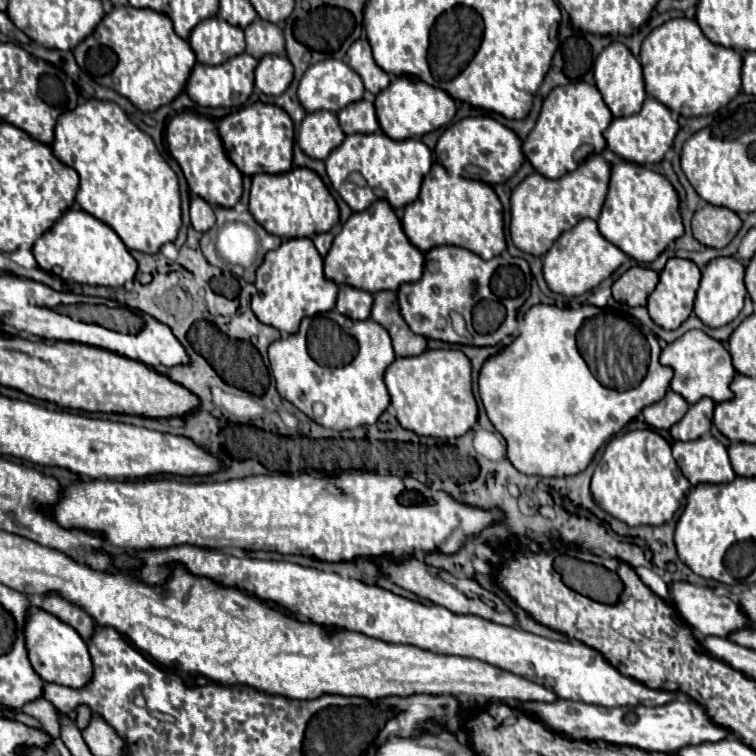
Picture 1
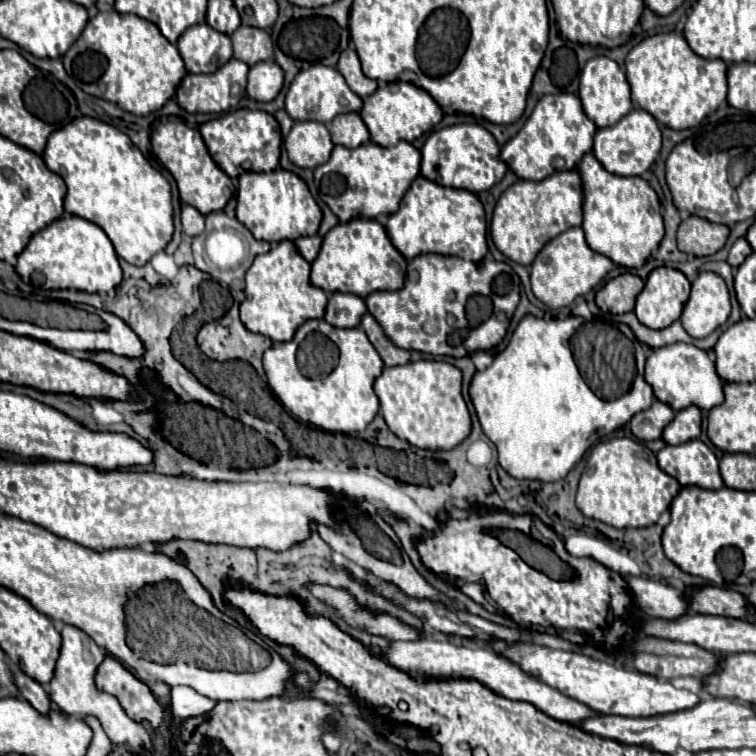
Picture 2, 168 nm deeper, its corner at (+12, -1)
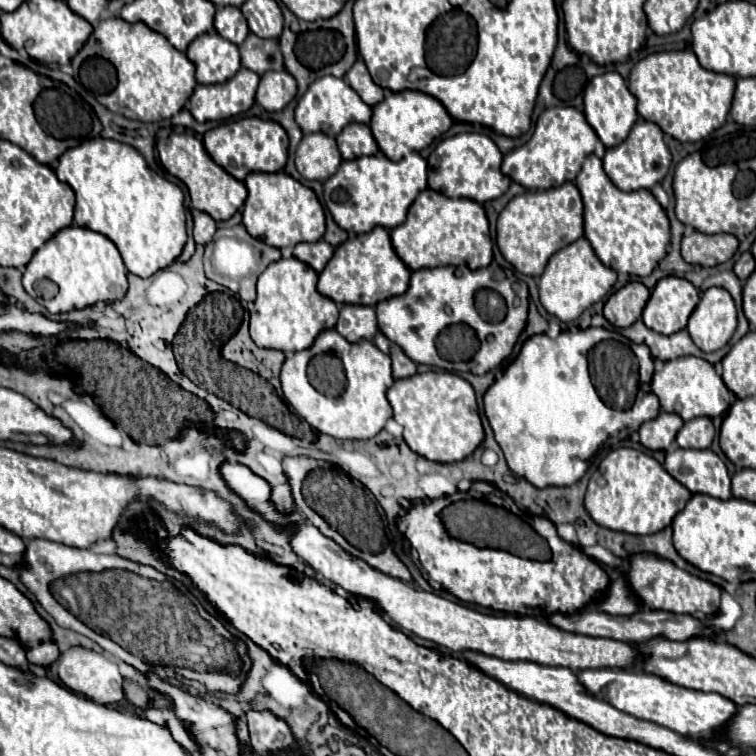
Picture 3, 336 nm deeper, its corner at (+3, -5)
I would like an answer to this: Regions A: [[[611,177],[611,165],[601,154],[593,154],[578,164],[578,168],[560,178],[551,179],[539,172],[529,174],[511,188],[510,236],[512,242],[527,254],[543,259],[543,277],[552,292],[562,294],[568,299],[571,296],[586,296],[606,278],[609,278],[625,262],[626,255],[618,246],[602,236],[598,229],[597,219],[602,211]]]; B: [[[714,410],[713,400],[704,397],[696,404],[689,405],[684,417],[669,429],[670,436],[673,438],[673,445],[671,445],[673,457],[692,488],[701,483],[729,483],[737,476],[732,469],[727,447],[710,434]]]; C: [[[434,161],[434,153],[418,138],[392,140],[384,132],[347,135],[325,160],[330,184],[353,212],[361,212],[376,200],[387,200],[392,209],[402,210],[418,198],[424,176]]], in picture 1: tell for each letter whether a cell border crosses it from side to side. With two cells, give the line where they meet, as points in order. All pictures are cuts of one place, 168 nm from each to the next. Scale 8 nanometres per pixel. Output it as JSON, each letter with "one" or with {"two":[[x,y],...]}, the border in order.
{"A":{"two":[[596,220],[591,217],[580,219],[566,229],[551,244],[542,257]]},"B":{"two":[[709,433],[705,433],[695,439],[673,441]]},"C":"one"}

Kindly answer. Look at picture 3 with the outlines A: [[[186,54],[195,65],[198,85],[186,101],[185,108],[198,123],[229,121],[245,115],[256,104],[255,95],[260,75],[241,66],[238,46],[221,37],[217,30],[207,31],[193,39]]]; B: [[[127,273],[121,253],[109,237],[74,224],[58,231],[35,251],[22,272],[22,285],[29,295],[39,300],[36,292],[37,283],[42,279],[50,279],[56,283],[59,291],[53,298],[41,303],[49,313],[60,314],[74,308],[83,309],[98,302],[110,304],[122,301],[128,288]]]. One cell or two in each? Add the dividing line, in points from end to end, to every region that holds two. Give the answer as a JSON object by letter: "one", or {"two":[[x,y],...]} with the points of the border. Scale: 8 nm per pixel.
{"A":{"two":[[242,66],[235,74],[223,82],[198,84]]},"B":"one"}

